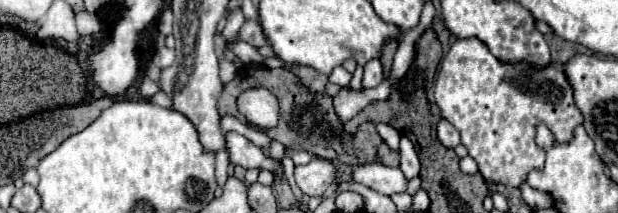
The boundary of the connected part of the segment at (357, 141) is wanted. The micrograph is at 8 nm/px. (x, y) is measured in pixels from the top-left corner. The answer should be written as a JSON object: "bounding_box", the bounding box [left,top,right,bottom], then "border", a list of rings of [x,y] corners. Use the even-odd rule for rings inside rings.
{"bounding_box":[217,67,381,167],"border":[[[243,67],[237,77],[225,85],[219,103],[217,103],[217,111],[219,115],[235,115],[239,121],[245,123],[243,115],[237,111],[235,99],[241,91],[245,91],[247,87],[257,87],[263,85],[267,89],[271,89],[277,99],[279,99],[279,127],[267,131],[271,139],[277,139],[279,143],[283,143],[287,149],[303,149],[315,157],[323,157],[323,159],[337,159],[345,165],[351,167],[359,167],[365,163],[377,163],[377,151],[381,145],[381,137],[375,129],[373,123],[363,123],[359,125],[355,135],[349,135],[343,129],[341,119],[337,117],[335,109],[333,109],[333,97],[329,97],[327,93],[311,93],[307,89],[307,85],[299,79],[299,75],[295,75],[293,71],[287,69],[263,69],[263,67]]]}

